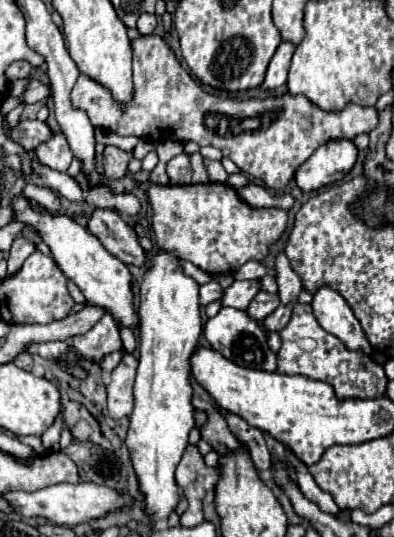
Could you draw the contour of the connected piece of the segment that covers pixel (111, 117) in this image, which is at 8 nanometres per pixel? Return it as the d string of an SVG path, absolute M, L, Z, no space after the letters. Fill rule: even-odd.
M157 34L149 36L139 36L131 40L133 48L133 98L125 104L117 102L111 92L95 82L93 78L81 74L77 78L77 84L71 92L73 104L77 108L85 110L89 114L89 120L93 126L99 126L103 130L111 130L121 136L139 136L149 142L165 142L165 140L175 140L175 142L197 142L199 146L215 146L223 152L223 156L231 158L247 176L263 180L267 188L273 190L283 190L289 180L295 176L297 168L321 146L327 144L329 140L339 140L339 138L349 138L353 140L357 134L369 134L377 126L377 110L375 108L365 108L359 104L349 102L343 110L337 112L325 112L317 108L313 102L309 102L301 94L283 94L283 96L269 96L269 98L249 98L249 100L233 100L233 98L219 98L215 94L205 92L193 78L191 74L179 64L175 58L175 52L167 44L165 38Z

